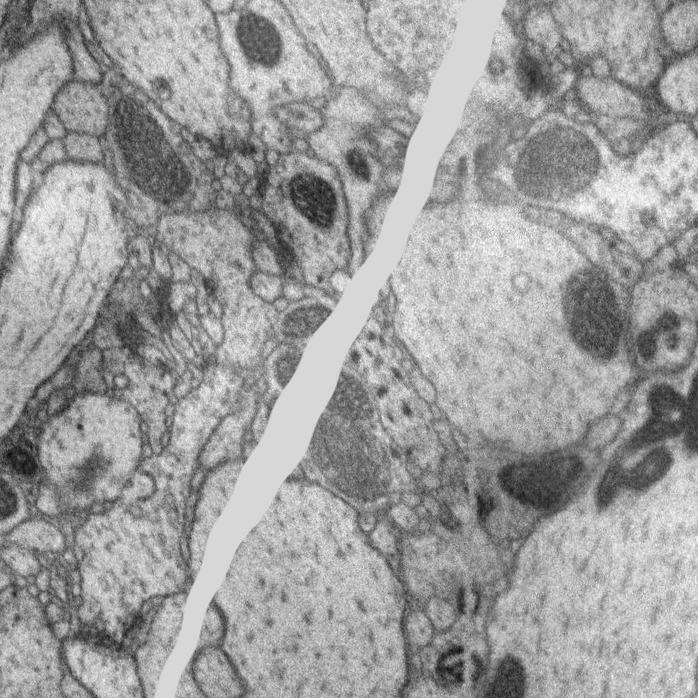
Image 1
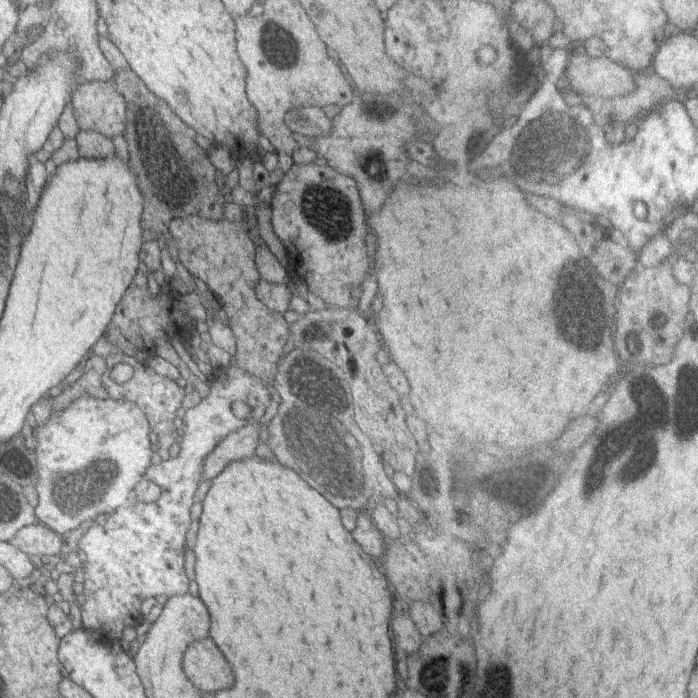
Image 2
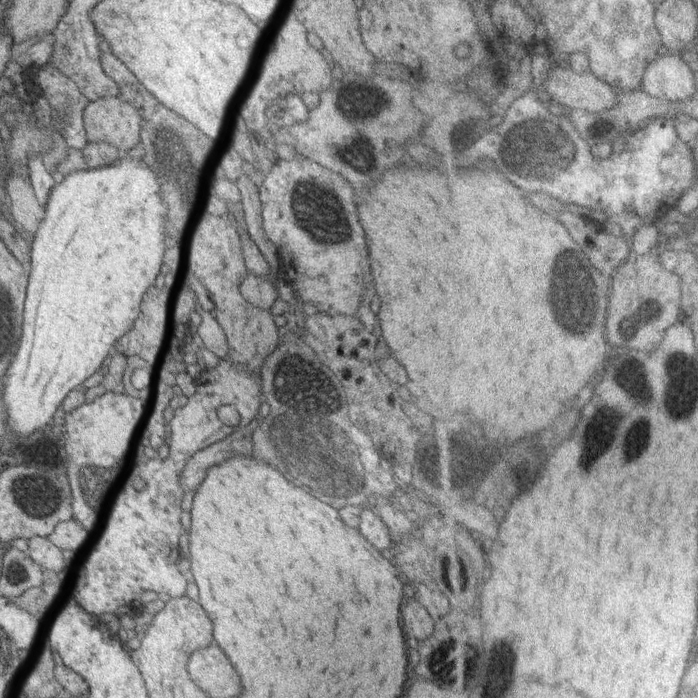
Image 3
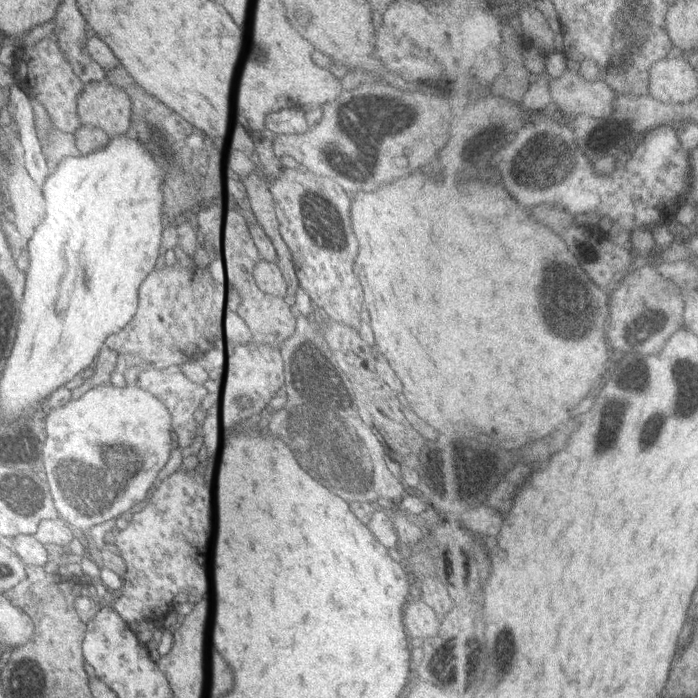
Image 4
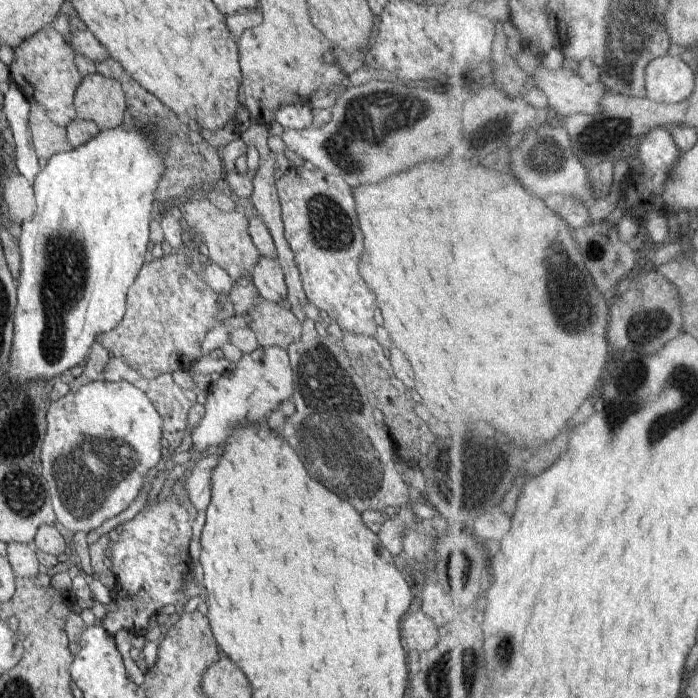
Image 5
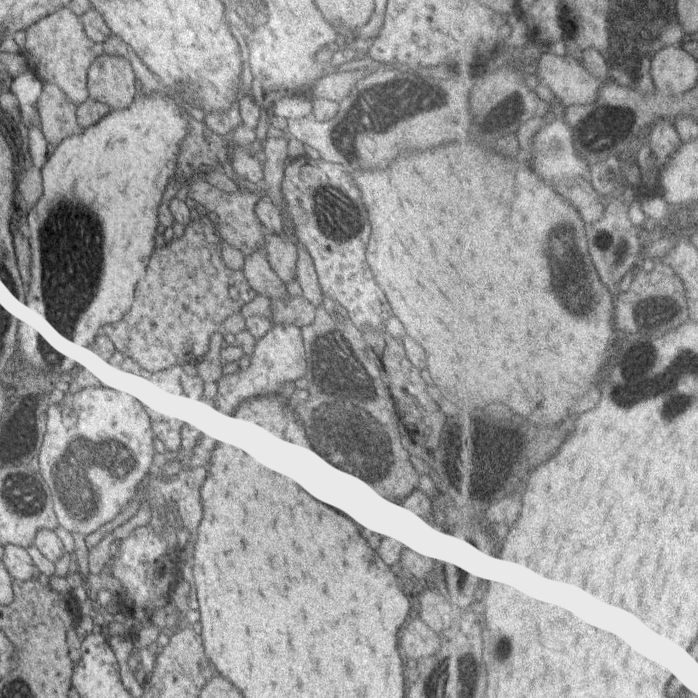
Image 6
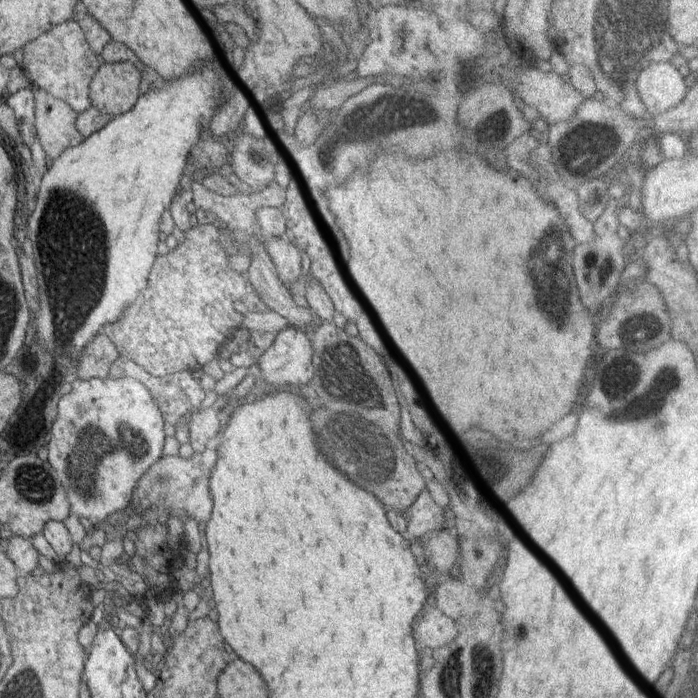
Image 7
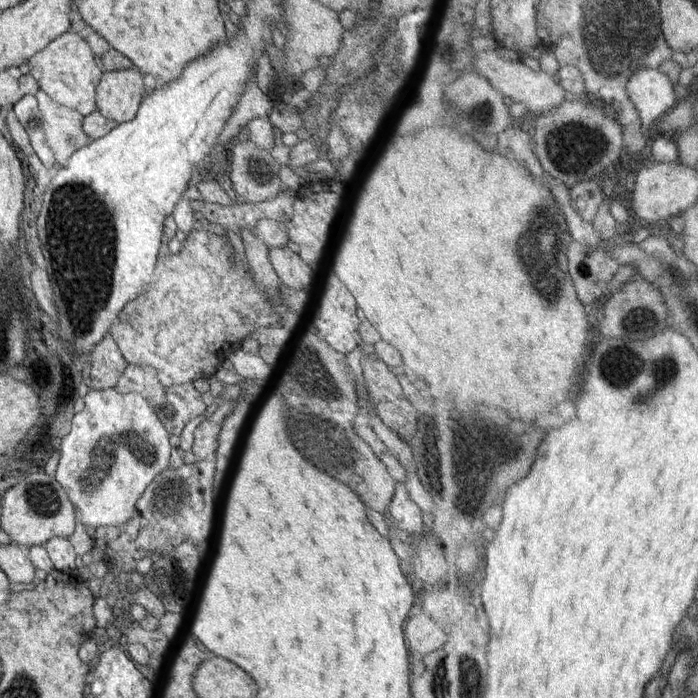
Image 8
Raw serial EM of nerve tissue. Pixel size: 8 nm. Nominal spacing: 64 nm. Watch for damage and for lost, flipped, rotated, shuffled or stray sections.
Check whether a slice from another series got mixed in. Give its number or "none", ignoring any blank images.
none

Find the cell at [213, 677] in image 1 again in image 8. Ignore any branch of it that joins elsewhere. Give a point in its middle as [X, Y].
[222, 684]

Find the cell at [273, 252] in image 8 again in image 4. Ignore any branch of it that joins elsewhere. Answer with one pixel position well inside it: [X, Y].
[268, 276]

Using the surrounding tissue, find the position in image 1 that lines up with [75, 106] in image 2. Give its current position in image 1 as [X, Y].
[59, 103]

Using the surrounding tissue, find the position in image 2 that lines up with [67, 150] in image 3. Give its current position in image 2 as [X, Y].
[60, 134]

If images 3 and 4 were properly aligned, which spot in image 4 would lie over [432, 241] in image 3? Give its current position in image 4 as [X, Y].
[414, 260]

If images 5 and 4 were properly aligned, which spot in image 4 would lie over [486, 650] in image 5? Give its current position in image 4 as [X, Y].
[488, 640]

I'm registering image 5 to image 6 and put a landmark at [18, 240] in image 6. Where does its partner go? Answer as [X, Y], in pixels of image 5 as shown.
[13, 249]

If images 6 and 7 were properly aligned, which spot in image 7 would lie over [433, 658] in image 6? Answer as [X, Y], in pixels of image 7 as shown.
[446, 646]

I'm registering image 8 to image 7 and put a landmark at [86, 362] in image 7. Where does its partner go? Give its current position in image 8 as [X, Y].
[95, 373]

